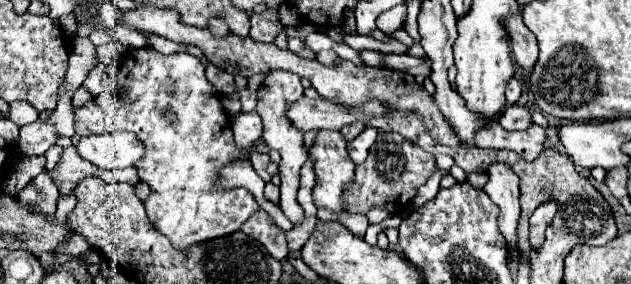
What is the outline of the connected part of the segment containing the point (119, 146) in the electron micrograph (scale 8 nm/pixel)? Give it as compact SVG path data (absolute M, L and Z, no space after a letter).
M132 132L84 136L76 144L78 154L104 170L122 170L142 158L144 146Z

